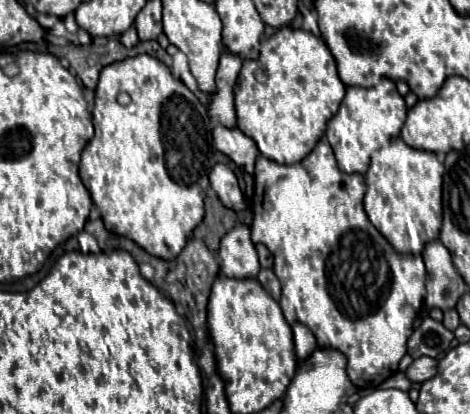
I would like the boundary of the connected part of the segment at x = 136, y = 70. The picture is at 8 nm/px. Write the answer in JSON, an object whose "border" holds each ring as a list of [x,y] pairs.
{"border":[[[139,54],[103,68],[95,90],[93,126],[95,136],[81,153],[79,174],[93,204],[101,212],[105,228],[137,242],[151,256],[163,260],[177,258],[187,244],[187,238],[205,216],[203,196],[209,188],[209,170],[215,164],[211,144],[199,130],[211,126],[207,108],[197,102],[195,94],[187,90],[183,82],[173,78],[161,60]]]}

